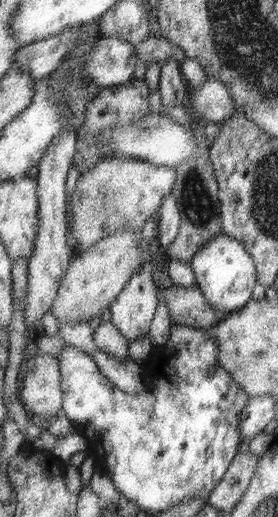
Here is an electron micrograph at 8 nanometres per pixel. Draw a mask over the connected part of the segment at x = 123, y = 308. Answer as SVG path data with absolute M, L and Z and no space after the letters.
M147 261L143 265L143 269L138 271L131 277L128 285L123 290L122 294L111 304L110 312L112 313L111 321L115 323L115 326L120 330L121 334L124 334L129 341L137 340L137 338L143 338L143 336L149 336L150 328L154 322L155 313L159 309L159 286L155 284L153 280L153 261Z

